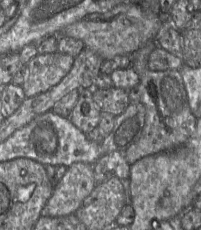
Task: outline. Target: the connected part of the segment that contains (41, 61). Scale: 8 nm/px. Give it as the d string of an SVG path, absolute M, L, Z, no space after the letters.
M60 52L40 54L27 65L27 75L21 85L26 97L46 92L57 85L71 70L74 57Z

